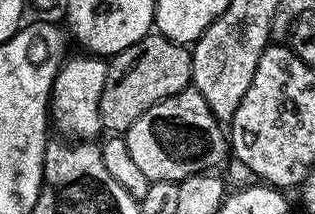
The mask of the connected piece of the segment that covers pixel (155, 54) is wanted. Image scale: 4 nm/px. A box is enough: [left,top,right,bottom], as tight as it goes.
[100,33,192,133]

